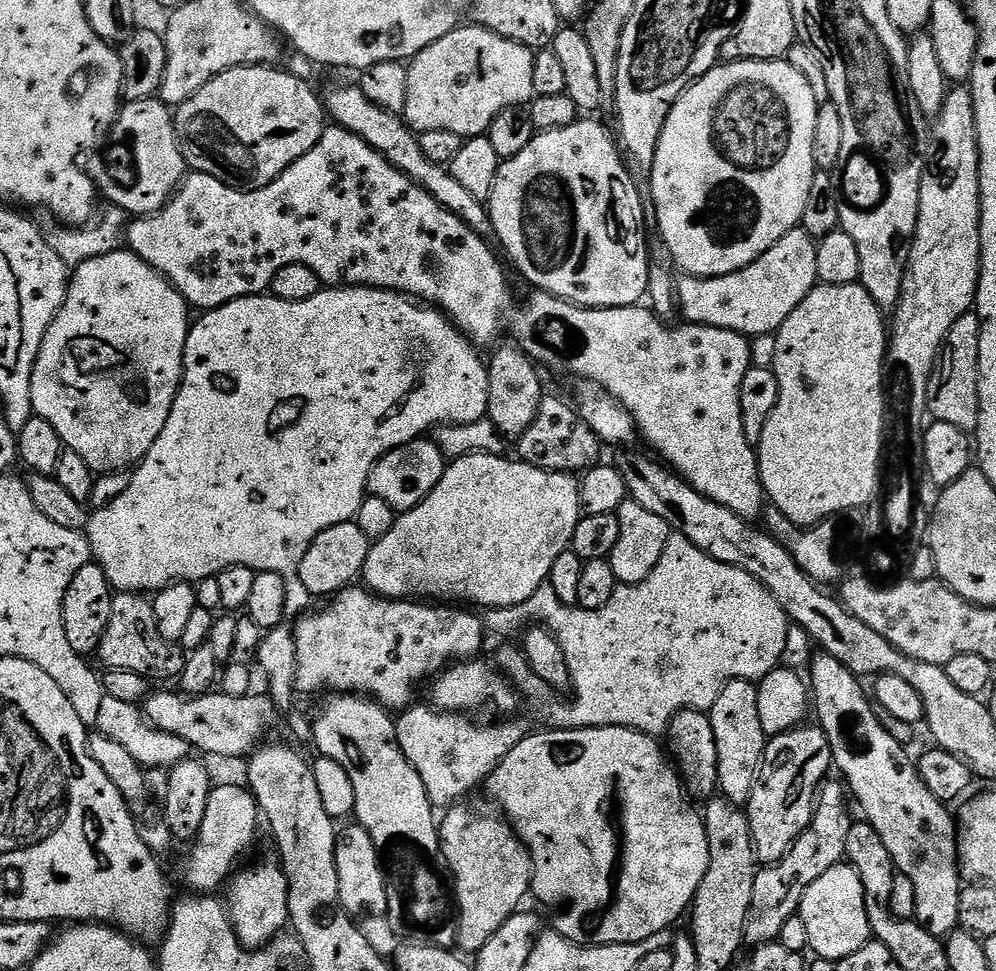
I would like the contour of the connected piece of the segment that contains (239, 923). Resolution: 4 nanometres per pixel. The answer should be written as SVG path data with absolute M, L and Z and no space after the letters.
M256 864L253 868L243 868L241 867L231 877L227 885L229 888L226 907L228 916L232 920L233 930L236 931L241 944L249 950L255 950L281 935L289 923L288 883L284 877L283 867Z

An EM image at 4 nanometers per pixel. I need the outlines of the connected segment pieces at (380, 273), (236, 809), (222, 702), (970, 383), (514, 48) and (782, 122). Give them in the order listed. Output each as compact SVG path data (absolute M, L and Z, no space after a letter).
M339 126L325 127L322 138L298 162L294 162L274 182L270 182L265 188L259 188L253 192L242 192L238 188L232 188L229 184L222 183L205 172L189 171L184 177L184 183L180 185L175 196L169 200L167 206L152 216L142 216L133 219L129 223L126 233L127 247L138 258L142 258L154 270L161 272L165 278L182 294L182 298L193 309L207 310L217 308L226 302L234 302L243 296L259 296L267 293L272 287L274 274L282 270L282 266L301 264L314 274L318 274L321 285L334 288L384 288L387 292L403 292L404 295L415 298L425 305L438 308L469 340L473 345L497 343L496 335L499 332L509 332L515 343L524 355L529 356L541 369L549 368L560 376L577 376L580 380L589 380L597 384L597 389L603 390L625 409L632 416L632 422L636 425L636 431L654 451L655 455L671 471L675 472L680 479L685 480L691 488L698 490L706 499L718 502L730 510L734 510L743 520L752 522L761 515L766 504L764 488L760 484L760 467L758 456L753 445L744 436L740 414L740 386L742 378L747 374L748 369L753 367L752 348L749 337L743 336L741 332L731 332L725 328L715 328L705 324L689 324L680 322L677 328L667 328L661 317L653 314L647 307L633 306L630 308L581 308L578 304L569 304L566 300L559 300L551 296L549 292L539 290L533 291L532 297L528 300L525 308L516 308L512 296L508 293L508 284L504 281L504 272L496 261L494 253L488 249L488 244L483 235L475 232L464 220L460 220L449 208L443 208L436 199L419 188L403 172L399 172L393 164L389 163L384 156L378 154L373 148Z
M217 783L208 799L202 830L191 845L192 853L184 860L184 880L192 887L189 889L204 894L215 893L215 888L233 875L234 869L241 863L239 860L243 858L244 851L255 842L256 827L259 824L262 824L262 813L256 797L247 787Z
M173 690L173 692L160 692L157 696L152 694L147 697L146 716L153 727L185 739L197 753L209 752L208 756L212 758L230 758L230 756L244 758L260 747L262 741L267 737L264 735L267 734L268 727L275 722L276 718L278 719L277 708L269 697L264 694L262 696L256 695L227 696L223 690L213 690L205 695L189 698L176 690Z
M969 310L950 326L944 335L932 372L928 375L927 415L935 422L946 422L971 433L978 422L980 403L978 402L978 334L980 319L975 311Z
M457 26L450 34L438 38L438 42L426 46L426 50L412 57L407 65L406 106L402 116L408 127L417 134L430 130L450 130L450 134L465 138L482 136L498 114L519 109L533 99L533 49L479 26L464 27Z
M787 59L779 60L734 60L717 63L694 81L674 102L663 124L660 136L656 139L656 153L652 155L652 204L656 207L656 224L660 227L660 236L664 239L664 248L672 255L672 260L681 268L684 276L725 276L731 272L750 266L774 242L778 242L791 228L799 225L802 210L810 203L808 196L812 192L812 179L818 175L814 162L813 134L816 125L818 101L807 78Z

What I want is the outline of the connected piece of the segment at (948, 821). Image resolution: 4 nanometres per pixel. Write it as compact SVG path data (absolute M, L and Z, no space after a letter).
M823 654L811 657L811 668L810 704L816 707L815 723L828 739L835 771L841 772L851 799L854 804L856 799L864 815L861 817L882 838L882 846L890 850L892 867L899 875L910 878L916 923L932 936L947 937L960 922L958 902L962 887L954 851L954 816L948 813L949 805L926 790L913 757L908 757L903 746L884 729L865 685L860 685L861 677L846 670L838 658Z

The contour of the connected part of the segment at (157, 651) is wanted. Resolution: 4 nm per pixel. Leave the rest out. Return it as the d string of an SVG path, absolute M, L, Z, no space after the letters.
M117 591L112 598L110 622L104 631L104 637L98 649L98 657L105 669L130 670L143 676L149 682L155 680L175 681L186 666L188 657L179 644L162 638L158 631L158 622L154 618L152 601L139 592Z

